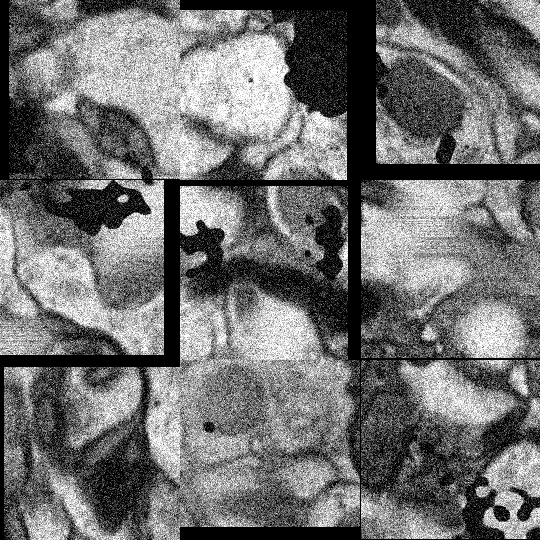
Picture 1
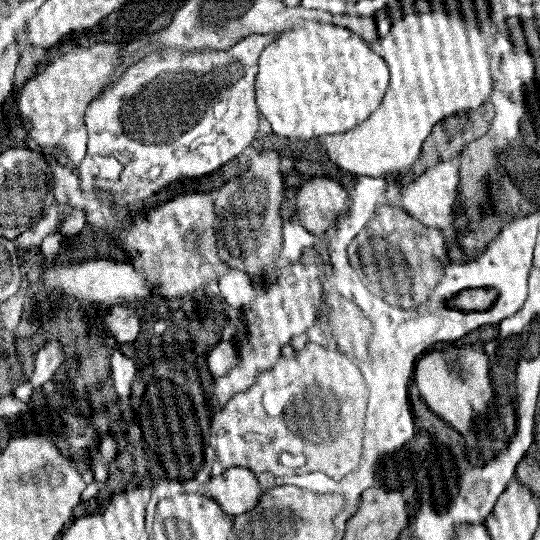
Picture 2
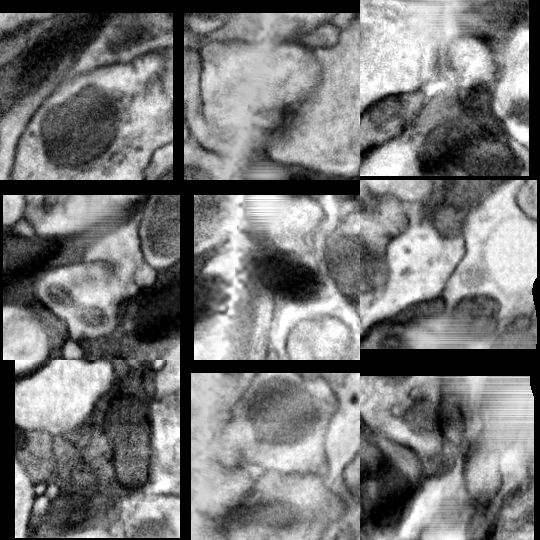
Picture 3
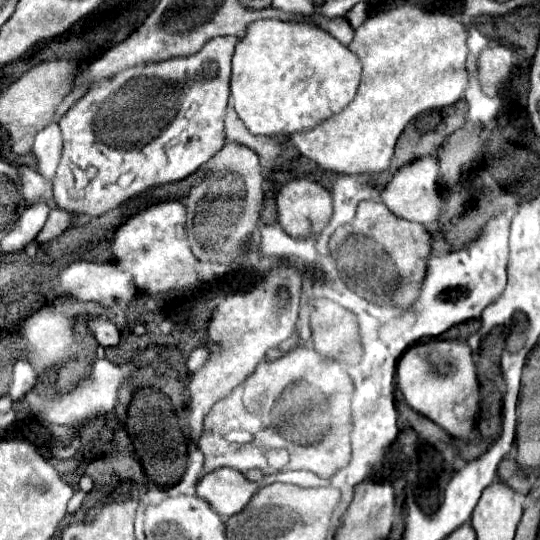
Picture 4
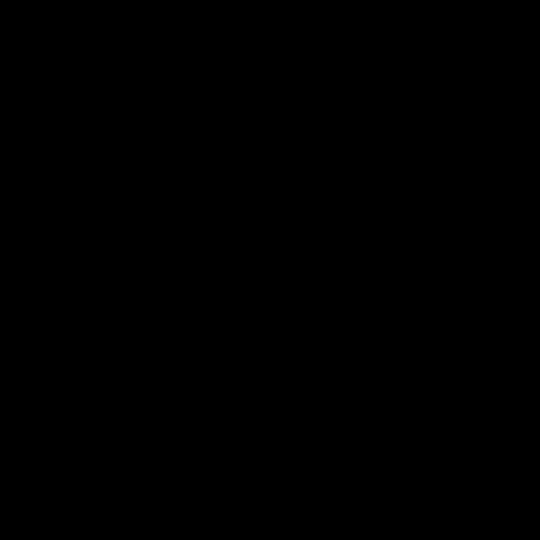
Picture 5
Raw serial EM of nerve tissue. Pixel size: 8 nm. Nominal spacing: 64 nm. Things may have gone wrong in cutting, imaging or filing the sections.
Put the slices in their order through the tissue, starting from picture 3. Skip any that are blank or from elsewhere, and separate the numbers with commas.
3, 1, 4, 2

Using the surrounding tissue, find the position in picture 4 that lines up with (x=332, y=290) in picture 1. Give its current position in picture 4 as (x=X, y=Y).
(x=195, y=285)

